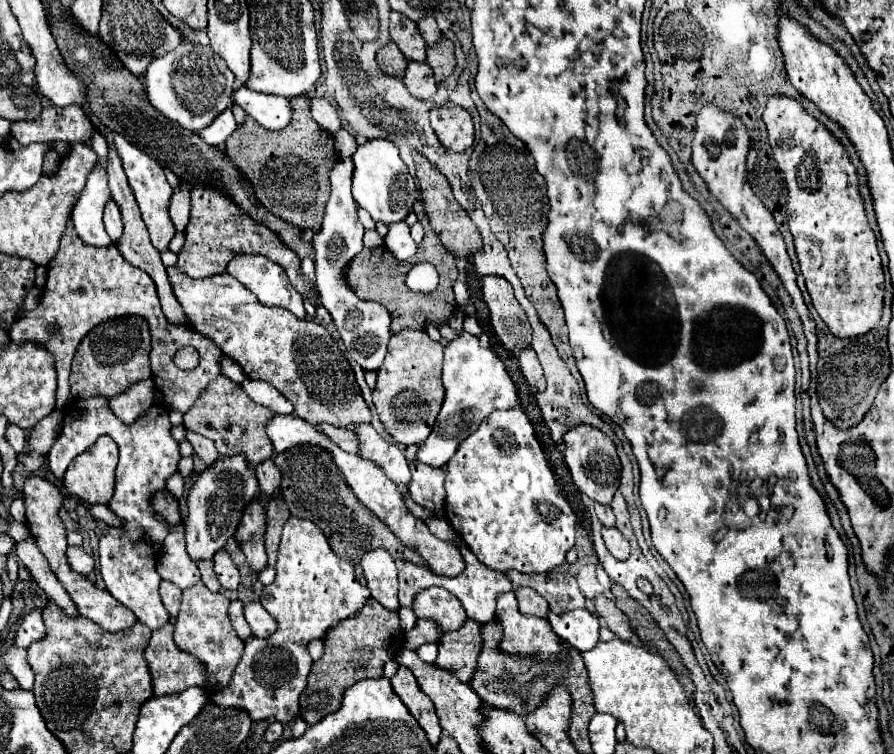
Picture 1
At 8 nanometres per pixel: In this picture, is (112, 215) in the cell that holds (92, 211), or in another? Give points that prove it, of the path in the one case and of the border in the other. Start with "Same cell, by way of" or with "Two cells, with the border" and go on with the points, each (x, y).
Two cells, with the border (113, 200), (109, 200), (109, 203), (106, 205), (103, 214), (103, 222), (106, 228), (106, 233), (108, 233), (110, 239), (114, 243)

